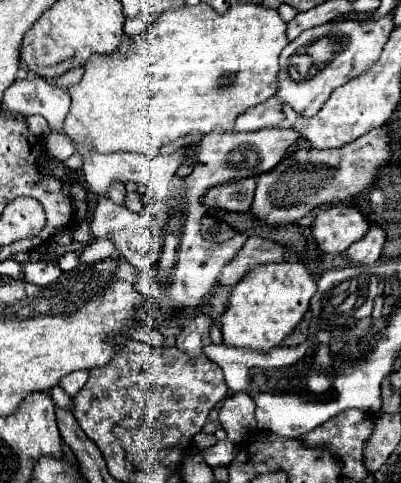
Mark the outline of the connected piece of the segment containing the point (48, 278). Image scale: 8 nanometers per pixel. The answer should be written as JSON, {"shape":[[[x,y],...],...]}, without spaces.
{"shape":[[[24,263],[22,267],[24,267],[22,279],[36,285],[48,285],[56,281],[58,275],[62,273],[58,265],[48,265],[48,263]]]}

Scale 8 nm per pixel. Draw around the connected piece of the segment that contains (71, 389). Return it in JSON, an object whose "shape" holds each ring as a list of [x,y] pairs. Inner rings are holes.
{"shape":[[[76,371],[76,373],[70,373],[68,377],[62,379],[60,387],[70,395],[74,397],[76,393],[80,393],[80,389],[86,385],[86,379],[88,379],[88,371]]]}

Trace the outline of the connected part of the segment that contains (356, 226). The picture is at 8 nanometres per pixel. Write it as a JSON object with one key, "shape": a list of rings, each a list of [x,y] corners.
{"shape":[[[328,207],[316,215],[316,241],[326,253],[344,253],[352,243],[360,241],[370,223],[356,207]]]}

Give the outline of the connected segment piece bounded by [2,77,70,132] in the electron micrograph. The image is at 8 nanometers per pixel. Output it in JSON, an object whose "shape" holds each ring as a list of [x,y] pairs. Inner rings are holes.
{"shape":[[[42,77],[14,81],[4,93],[4,107],[22,115],[40,113],[50,123],[52,131],[59,131],[64,115],[70,109],[70,97],[64,89],[48,83]]]}

